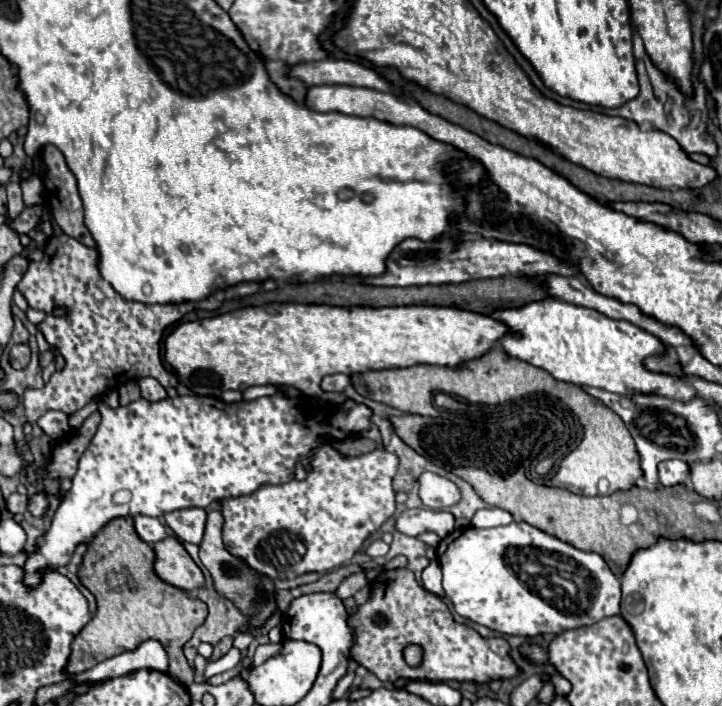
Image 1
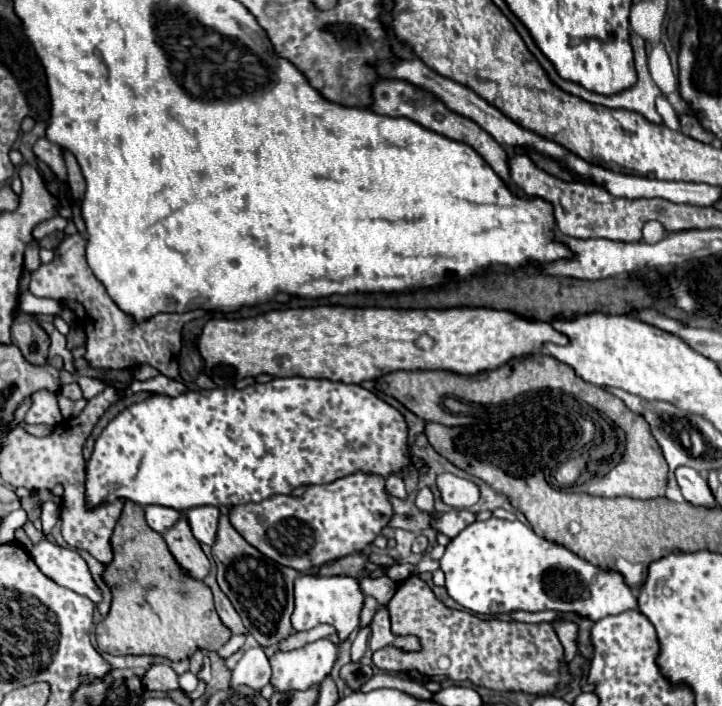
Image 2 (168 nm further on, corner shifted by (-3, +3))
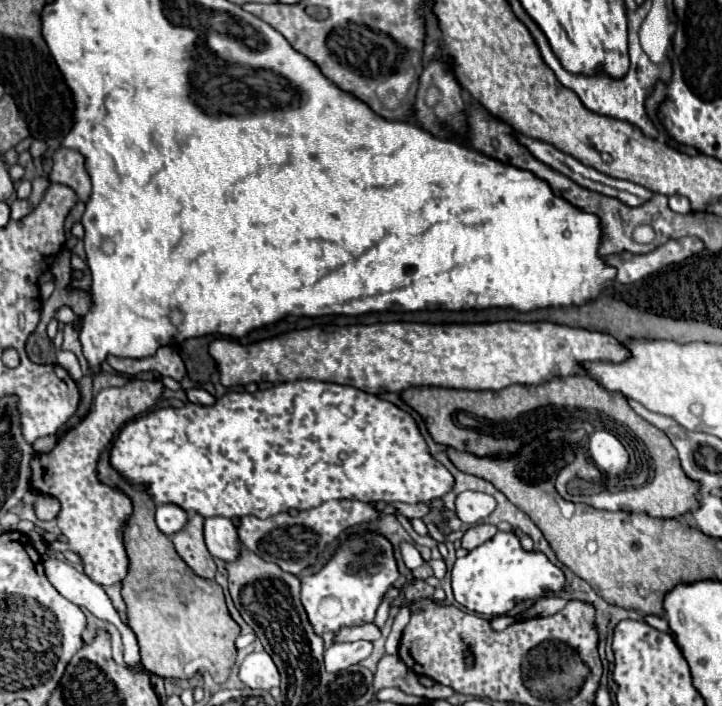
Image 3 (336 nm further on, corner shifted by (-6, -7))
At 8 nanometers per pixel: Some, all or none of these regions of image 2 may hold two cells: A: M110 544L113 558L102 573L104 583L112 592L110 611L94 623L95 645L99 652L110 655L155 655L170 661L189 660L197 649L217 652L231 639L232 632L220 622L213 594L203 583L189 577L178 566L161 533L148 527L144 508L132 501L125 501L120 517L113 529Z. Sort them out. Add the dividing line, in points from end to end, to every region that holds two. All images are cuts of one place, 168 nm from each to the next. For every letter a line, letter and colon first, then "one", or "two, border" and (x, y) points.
A: one

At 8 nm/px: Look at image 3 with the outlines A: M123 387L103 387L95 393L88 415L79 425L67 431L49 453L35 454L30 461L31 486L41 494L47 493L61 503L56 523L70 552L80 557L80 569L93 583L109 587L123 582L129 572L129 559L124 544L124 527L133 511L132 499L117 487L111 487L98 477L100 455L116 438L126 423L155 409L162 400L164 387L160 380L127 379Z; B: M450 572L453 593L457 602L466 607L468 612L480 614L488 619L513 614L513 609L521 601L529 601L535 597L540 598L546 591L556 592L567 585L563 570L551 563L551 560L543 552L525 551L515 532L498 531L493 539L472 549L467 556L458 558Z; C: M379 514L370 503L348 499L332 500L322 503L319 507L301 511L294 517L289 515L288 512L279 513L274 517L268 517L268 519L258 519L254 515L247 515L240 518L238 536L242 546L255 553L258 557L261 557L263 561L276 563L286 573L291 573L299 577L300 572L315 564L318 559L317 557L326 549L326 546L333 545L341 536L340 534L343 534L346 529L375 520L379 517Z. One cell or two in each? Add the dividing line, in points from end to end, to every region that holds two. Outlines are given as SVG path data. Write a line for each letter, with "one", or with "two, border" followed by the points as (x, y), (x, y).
A: one
B: one
C: one

